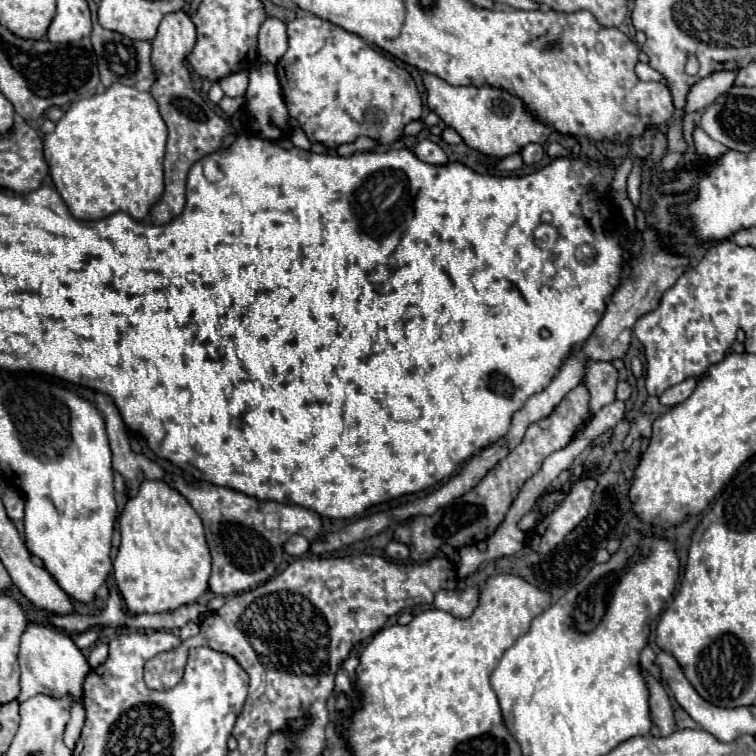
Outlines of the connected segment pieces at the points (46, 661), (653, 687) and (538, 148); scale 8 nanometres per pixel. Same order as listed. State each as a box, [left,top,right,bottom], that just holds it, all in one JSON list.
[[17,624,91,704],[645,672,677,736],[520,143,544,165]]

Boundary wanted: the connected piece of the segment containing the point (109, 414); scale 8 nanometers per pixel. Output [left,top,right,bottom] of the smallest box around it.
[95,392,167,496]

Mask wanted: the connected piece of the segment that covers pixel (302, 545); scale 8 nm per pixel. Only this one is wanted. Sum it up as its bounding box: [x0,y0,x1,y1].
[285,536,309,556]

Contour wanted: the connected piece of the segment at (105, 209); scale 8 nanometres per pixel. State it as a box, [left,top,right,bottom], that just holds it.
[43,84,167,220]

